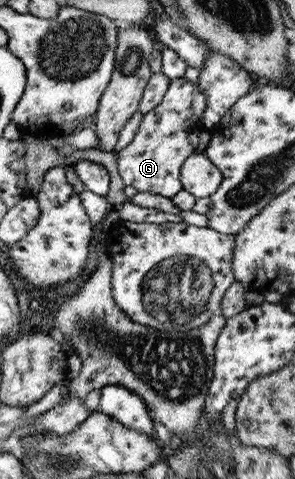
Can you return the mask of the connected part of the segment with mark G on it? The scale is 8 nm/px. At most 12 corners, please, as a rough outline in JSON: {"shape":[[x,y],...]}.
{"shape":[[171,80],[116,153],[124,186],[169,199],[199,142],[205,96]]}

